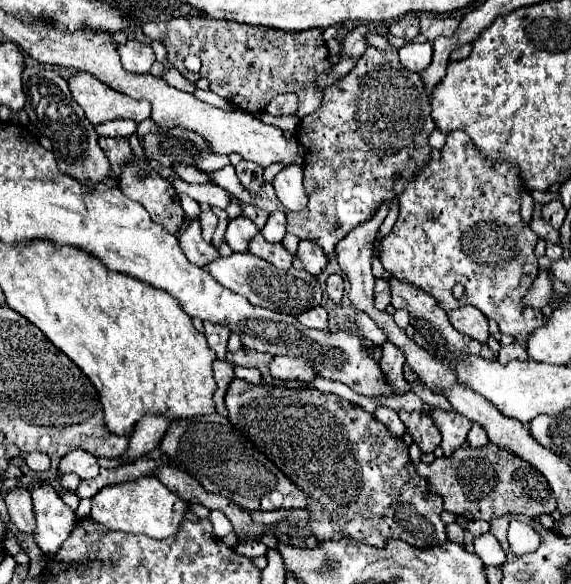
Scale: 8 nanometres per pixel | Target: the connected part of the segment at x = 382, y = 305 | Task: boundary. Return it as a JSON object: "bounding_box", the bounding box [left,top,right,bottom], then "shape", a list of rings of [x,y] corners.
{"bounding_box":[373,280,389,310],"shape":[[[377,280],[375,284],[375,300],[373,300],[377,310],[385,310],[389,306],[389,284],[385,280]]]}

